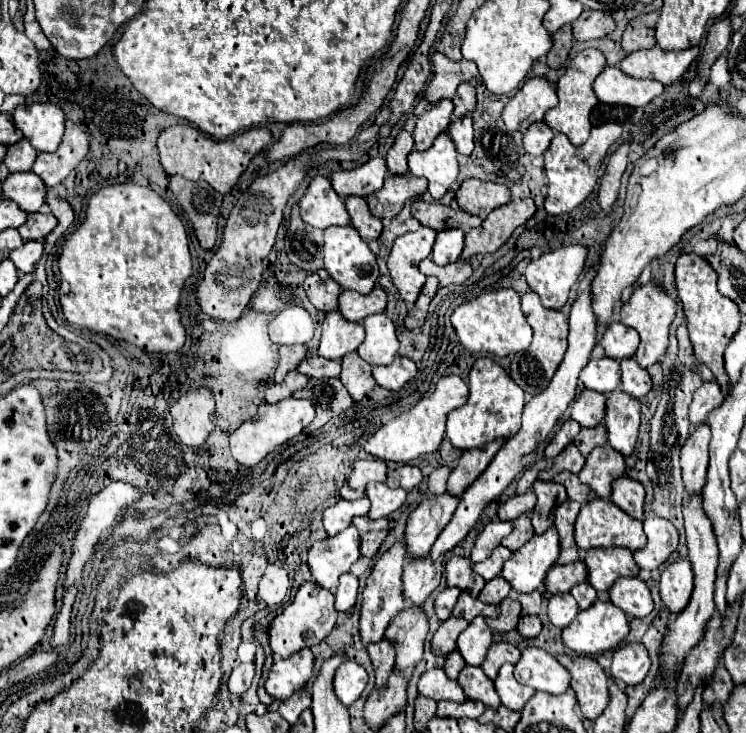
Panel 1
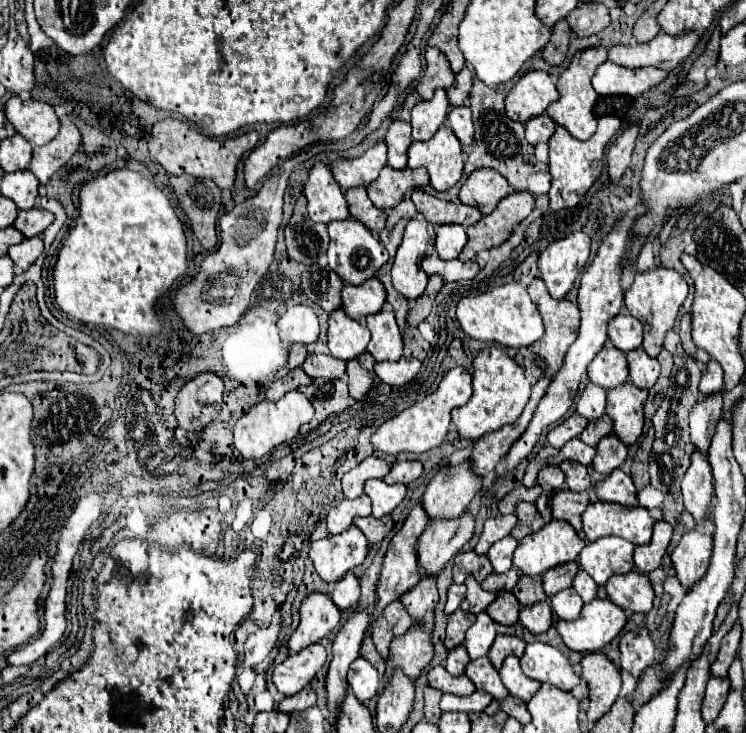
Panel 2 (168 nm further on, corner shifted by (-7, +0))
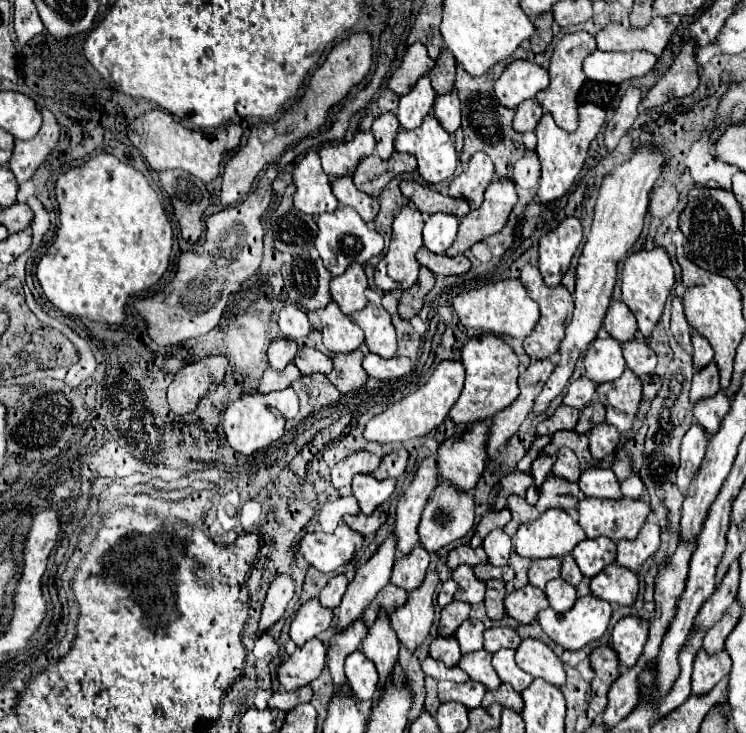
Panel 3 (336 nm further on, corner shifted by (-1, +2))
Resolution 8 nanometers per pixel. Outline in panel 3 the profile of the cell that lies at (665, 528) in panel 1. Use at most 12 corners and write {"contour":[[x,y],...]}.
{"contour":[[651,520],[633,540],[617,544],[619,566],[637,572],[659,548],[659,526]]}

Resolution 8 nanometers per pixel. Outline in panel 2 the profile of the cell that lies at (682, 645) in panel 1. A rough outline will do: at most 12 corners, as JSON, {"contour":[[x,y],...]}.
{"contour":[[693,452],[681,482],[685,510],[697,524],[711,514],[707,458]]}

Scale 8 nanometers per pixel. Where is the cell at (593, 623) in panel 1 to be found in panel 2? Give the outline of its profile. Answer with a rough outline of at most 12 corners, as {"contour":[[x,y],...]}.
{"contour":[[611,600],[585,604],[577,620],[557,622],[563,642],[597,652],[625,628]]}

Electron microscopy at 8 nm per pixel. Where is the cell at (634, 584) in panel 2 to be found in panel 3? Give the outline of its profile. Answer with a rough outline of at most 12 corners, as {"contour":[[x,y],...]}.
{"contour":[[619,564],[591,578],[591,594],[631,606],[637,576]]}

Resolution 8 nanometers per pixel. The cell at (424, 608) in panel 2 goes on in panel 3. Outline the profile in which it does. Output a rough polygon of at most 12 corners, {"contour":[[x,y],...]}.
{"contour":[[421,544],[395,560],[391,582],[407,592],[419,588],[429,564]]}

